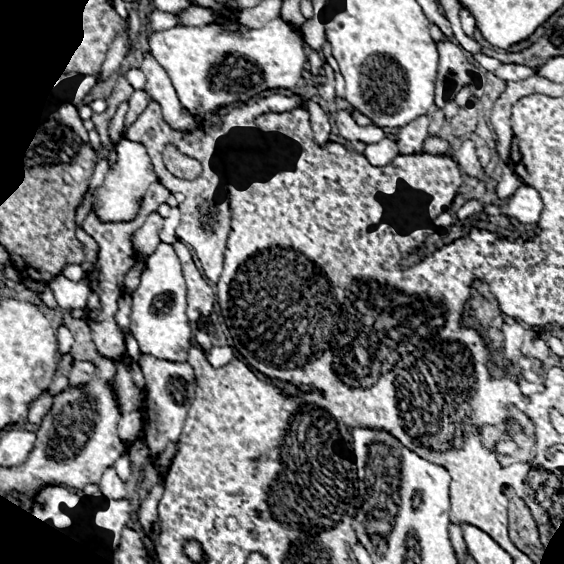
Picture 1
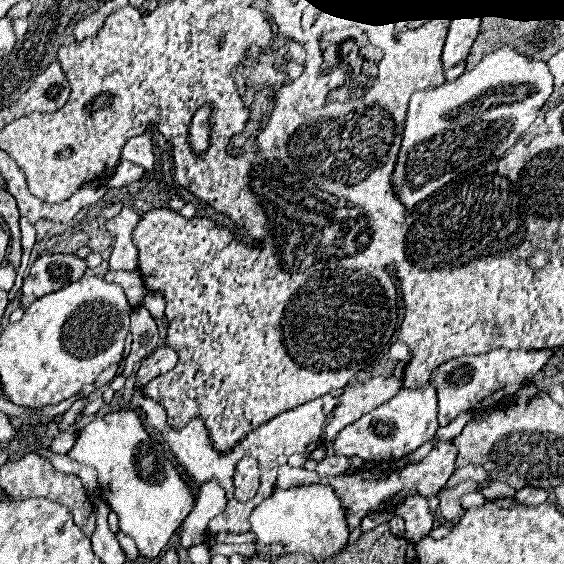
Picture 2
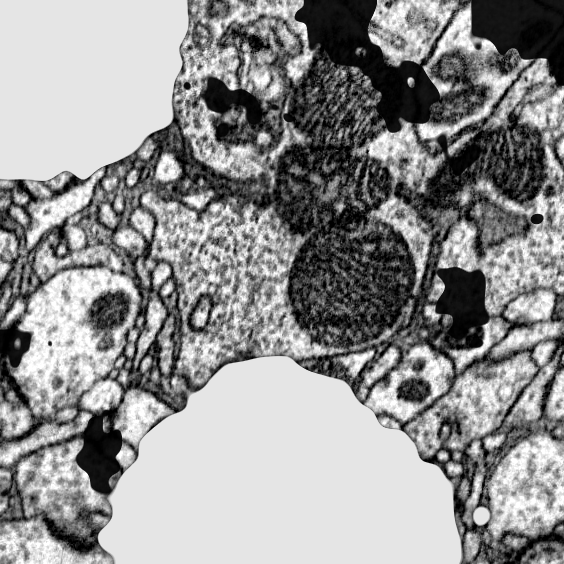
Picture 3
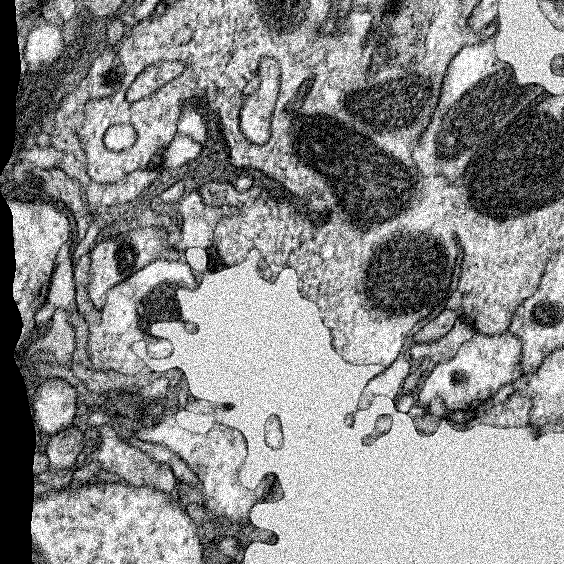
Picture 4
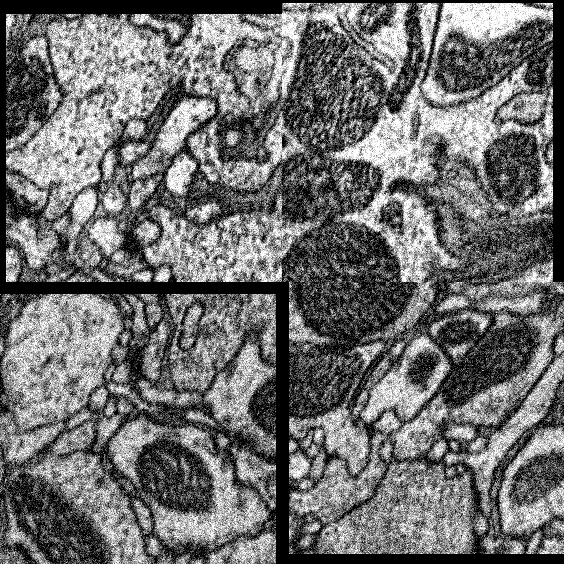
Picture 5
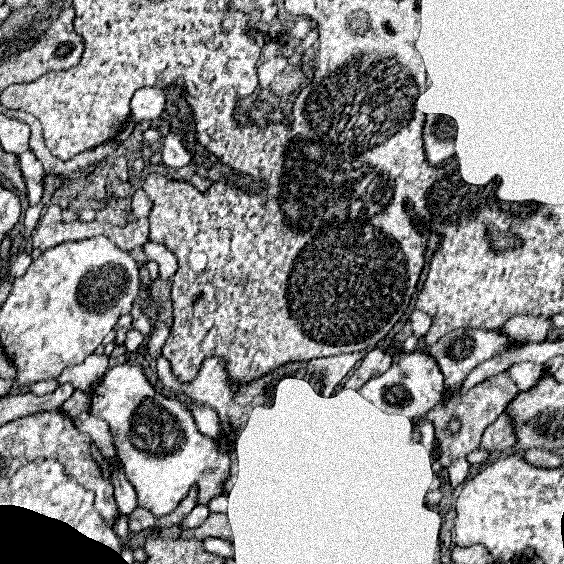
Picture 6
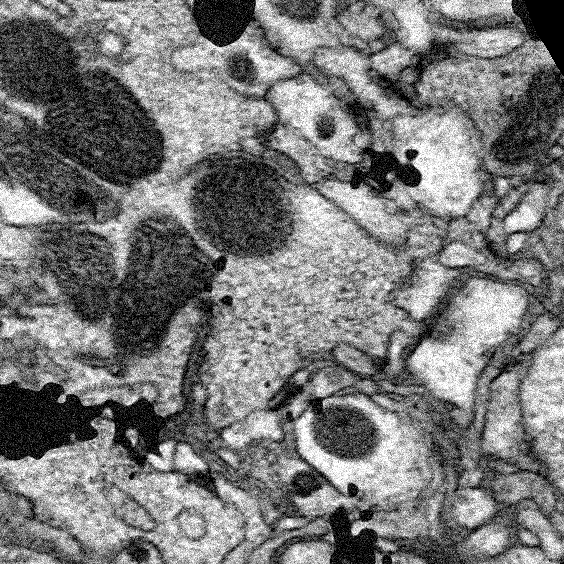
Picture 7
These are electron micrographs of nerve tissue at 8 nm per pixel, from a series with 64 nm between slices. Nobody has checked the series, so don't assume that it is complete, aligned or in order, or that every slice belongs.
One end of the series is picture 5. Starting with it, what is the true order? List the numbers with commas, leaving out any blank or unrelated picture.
5, 3, 6, 1, 2, 7, 4

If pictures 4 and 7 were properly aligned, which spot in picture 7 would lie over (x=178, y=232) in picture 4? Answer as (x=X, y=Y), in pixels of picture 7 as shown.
(x=265, y=440)

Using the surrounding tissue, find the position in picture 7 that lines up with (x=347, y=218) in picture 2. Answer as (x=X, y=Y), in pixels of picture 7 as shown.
(x=146, y=237)

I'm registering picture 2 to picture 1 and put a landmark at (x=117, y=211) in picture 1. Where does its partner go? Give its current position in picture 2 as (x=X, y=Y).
(x=323, y=512)

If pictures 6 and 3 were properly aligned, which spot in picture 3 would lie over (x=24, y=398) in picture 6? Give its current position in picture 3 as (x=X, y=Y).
(x=43, y=428)

